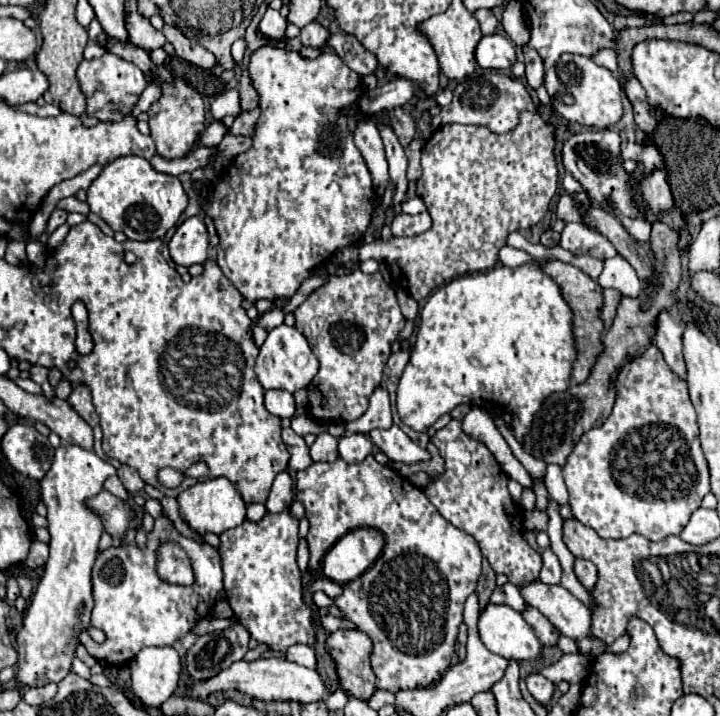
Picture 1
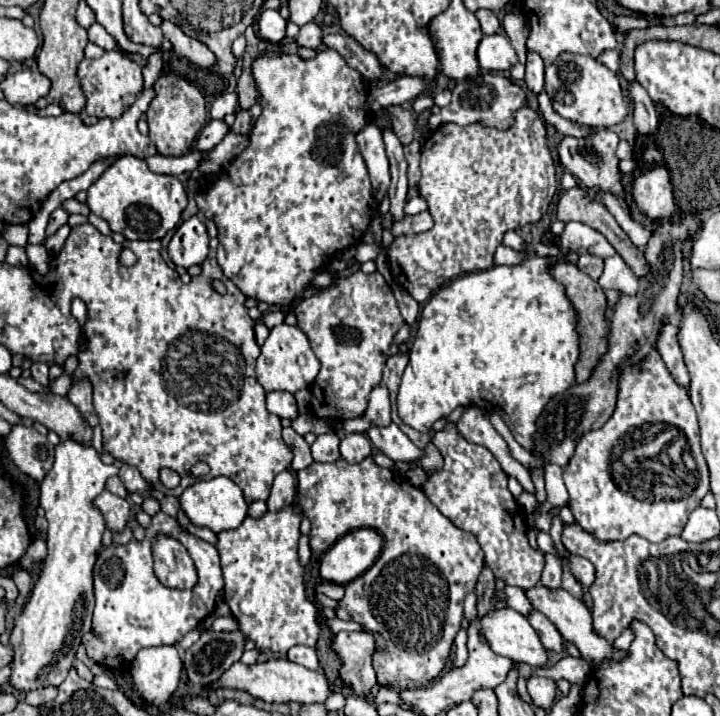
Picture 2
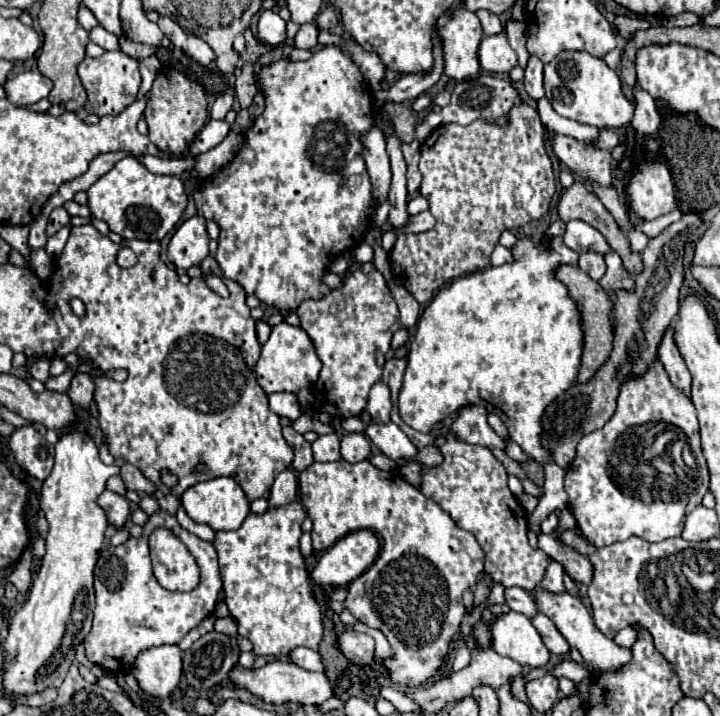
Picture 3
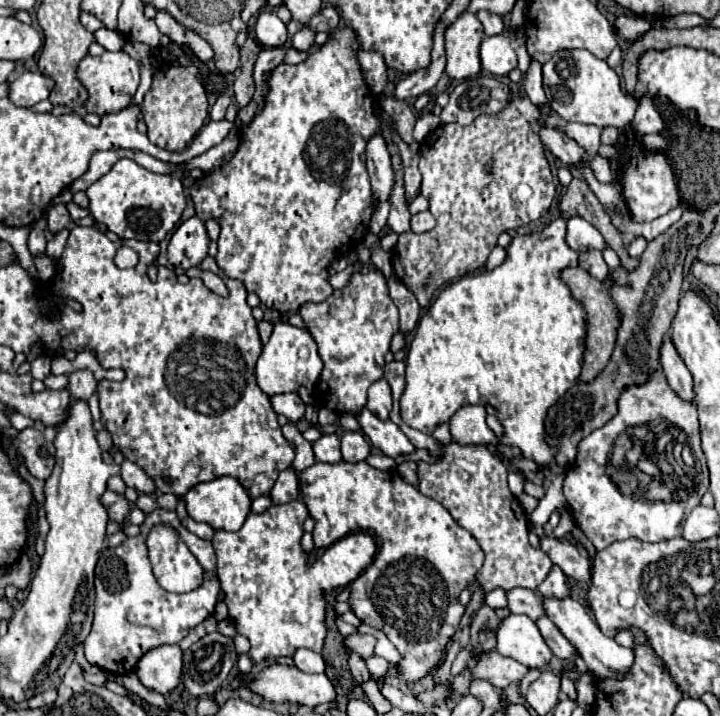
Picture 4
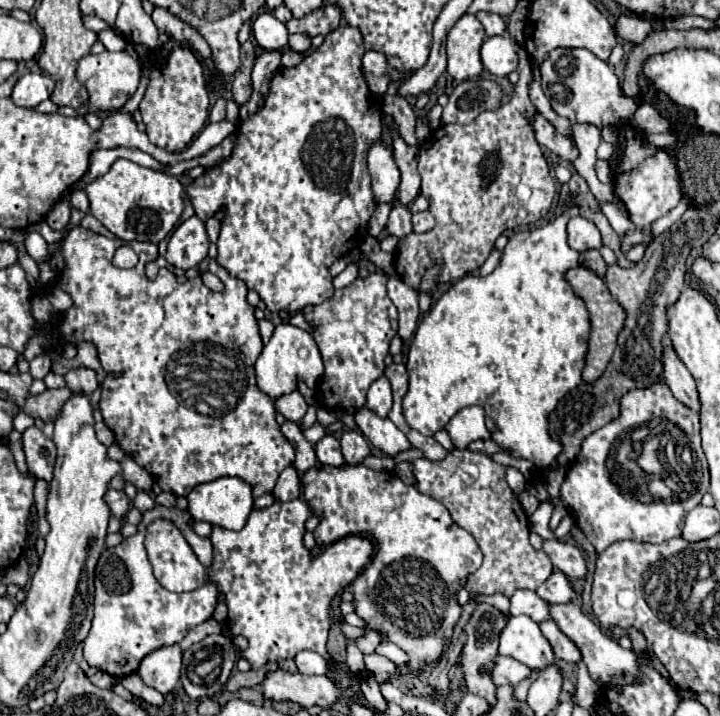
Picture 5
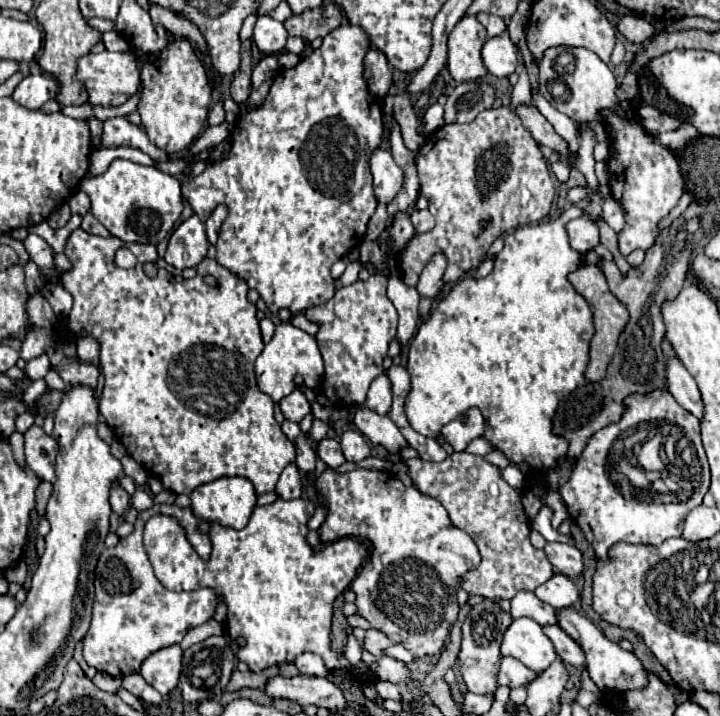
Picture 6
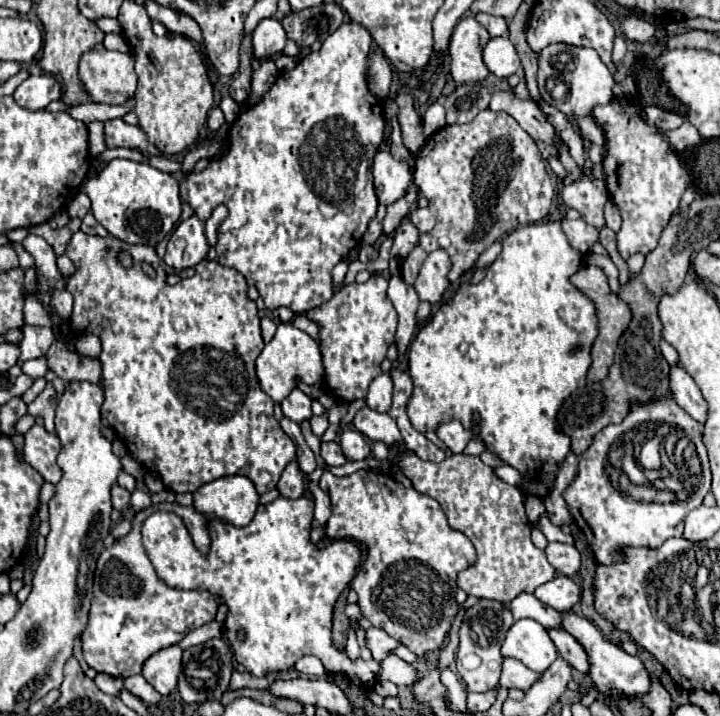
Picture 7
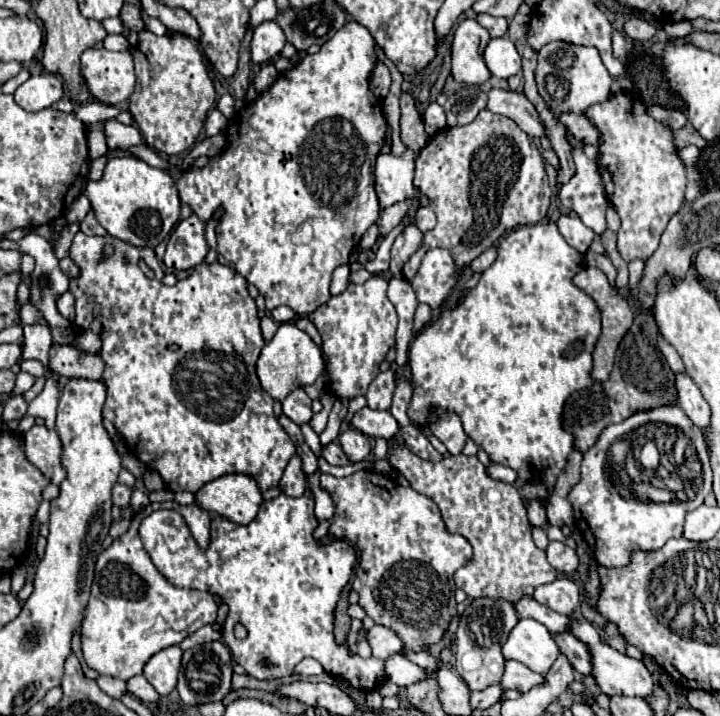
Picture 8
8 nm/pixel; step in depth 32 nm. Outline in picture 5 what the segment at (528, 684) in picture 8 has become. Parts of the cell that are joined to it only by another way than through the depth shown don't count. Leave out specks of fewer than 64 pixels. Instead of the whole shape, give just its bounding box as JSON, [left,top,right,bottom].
[492,656,530,686]

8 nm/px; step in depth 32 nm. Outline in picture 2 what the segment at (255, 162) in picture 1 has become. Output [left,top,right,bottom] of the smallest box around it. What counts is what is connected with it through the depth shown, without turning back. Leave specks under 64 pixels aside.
[196,48,372,308]

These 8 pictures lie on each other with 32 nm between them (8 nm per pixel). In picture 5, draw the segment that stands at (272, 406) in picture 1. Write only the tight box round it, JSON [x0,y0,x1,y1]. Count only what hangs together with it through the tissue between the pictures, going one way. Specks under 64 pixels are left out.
[274,390,308,424]

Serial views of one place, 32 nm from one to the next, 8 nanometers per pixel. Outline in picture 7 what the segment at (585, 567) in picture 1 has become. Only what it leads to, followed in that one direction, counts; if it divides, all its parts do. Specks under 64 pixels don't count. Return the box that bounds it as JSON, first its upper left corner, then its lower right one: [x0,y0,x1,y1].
[546,542,580,576]

